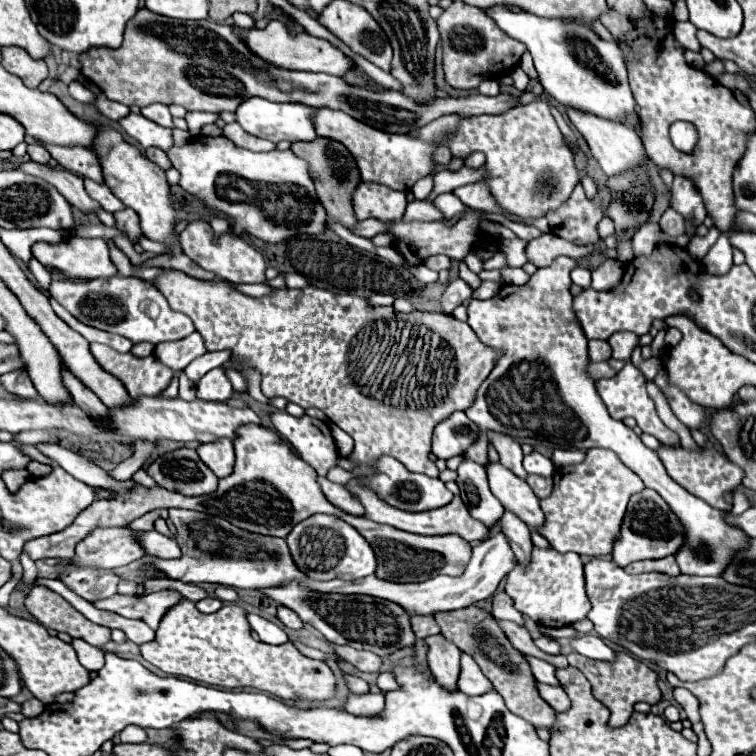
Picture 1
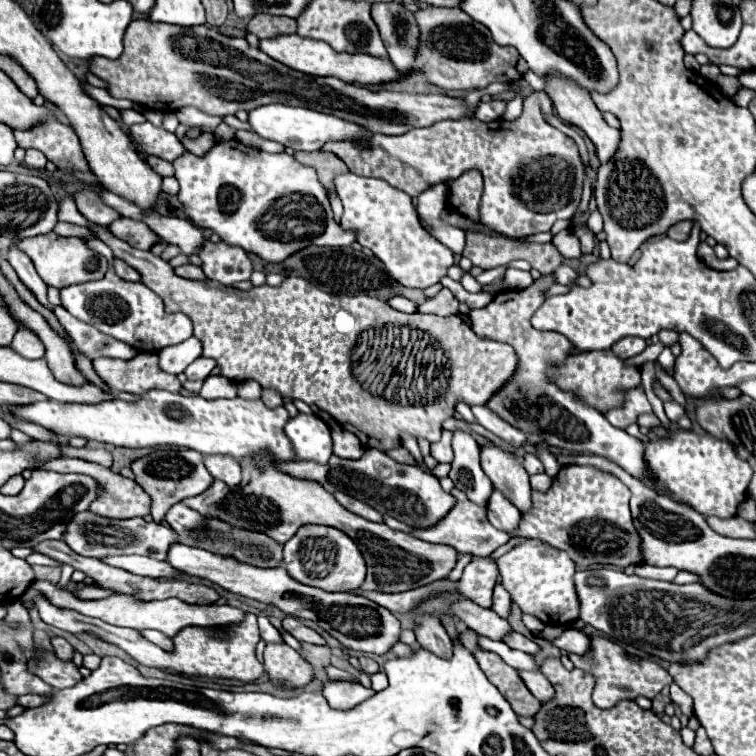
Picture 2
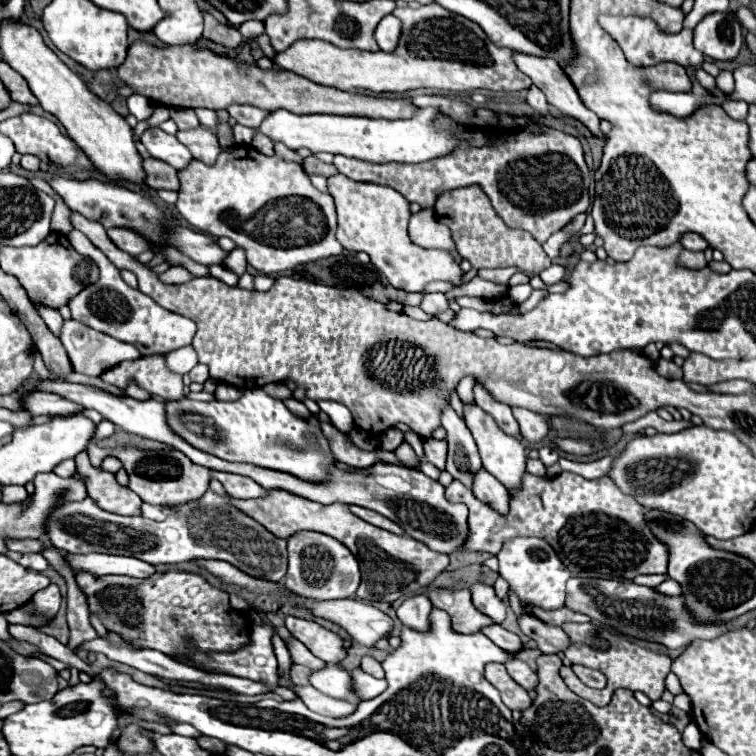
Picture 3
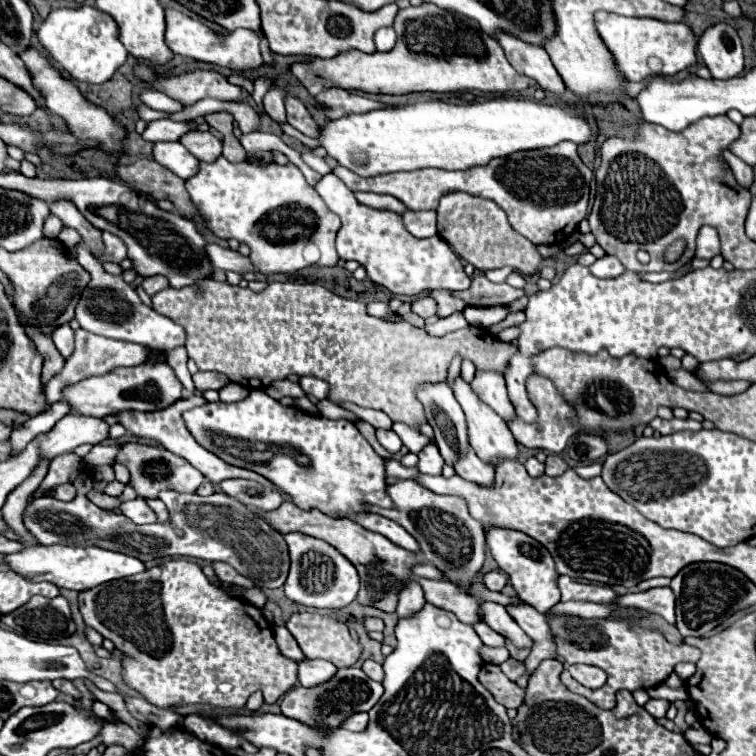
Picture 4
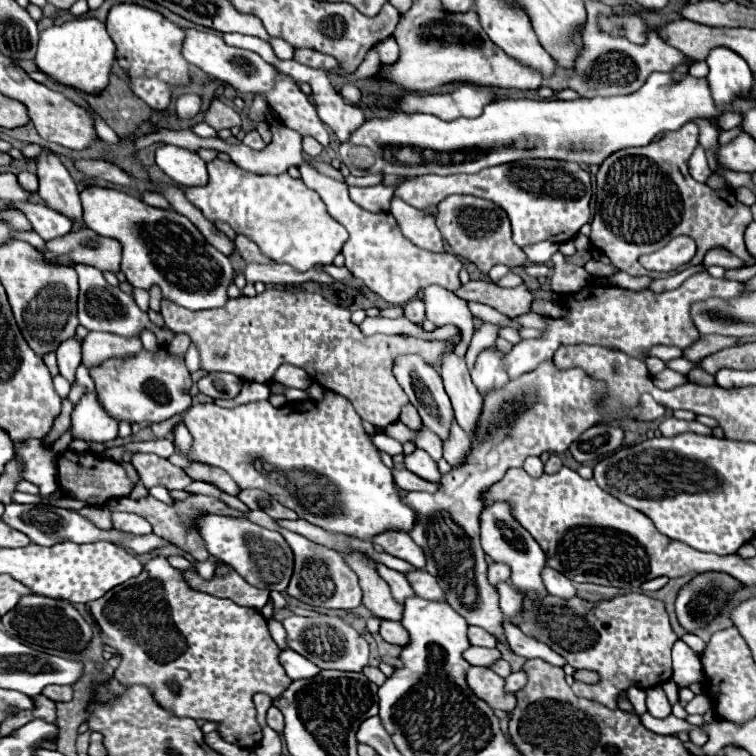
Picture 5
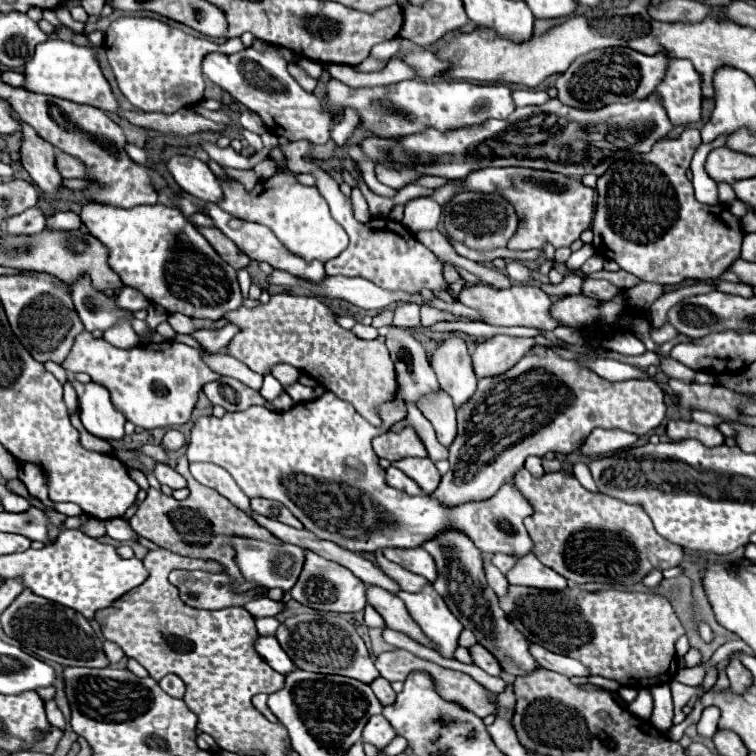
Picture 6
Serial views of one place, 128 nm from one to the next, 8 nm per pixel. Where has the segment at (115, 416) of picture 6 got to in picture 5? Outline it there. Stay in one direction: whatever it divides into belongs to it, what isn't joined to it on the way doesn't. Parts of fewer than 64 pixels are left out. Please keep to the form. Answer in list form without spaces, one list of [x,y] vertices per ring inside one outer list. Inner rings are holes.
[[[76,338],[64,340],[64,344],[56,348],[56,356],[58,356],[60,374],[70,382],[74,382],[74,372],[80,366],[80,342]],[[86,394],[72,412],[70,432],[74,440],[108,442],[118,436],[118,422],[110,418],[98,404],[96,394]]]

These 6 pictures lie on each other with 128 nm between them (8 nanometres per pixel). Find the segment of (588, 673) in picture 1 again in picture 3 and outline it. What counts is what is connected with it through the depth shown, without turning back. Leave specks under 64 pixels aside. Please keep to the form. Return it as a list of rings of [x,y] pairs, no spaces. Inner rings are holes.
[[[568,622],[568,624],[562,624],[562,630],[568,632],[568,636],[570,636],[570,646],[564,652],[566,658],[572,664],[582,664],[582,666],[600,670],[608,678],[608,684],[604,690],[593,689],[584,685],[571,667],[563,665],[560,669],[560,676],[578,696],[590,700],[596,706],[606,706],[610,702],[614,690],[628,688],[632,692],[636,692],[636,690],[644,692],[650,700],[660,700],[660,696],[664,692],[664,680],[666,680],[666,676],[670,672],[670,664],[672,664],[670,656],[645,649],[630,641],[626,636],[616,634],[616,632],[612,633],[606,628],[598,628],[592,622],[588,622],[588,624],[570,624]]]

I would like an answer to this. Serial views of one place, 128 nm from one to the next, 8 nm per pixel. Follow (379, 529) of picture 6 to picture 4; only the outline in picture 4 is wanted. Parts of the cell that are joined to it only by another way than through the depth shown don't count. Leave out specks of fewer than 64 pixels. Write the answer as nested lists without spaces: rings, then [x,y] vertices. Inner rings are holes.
[[[250,390],[250,394],[240,402],[208,402],[204,406],[186,410],[182,414],[188,432],[206,450],[214,452],[218,458],[232,466],[254,470],[274,482],[284,494],[288,494],[300,508],[318,508],[330,516],[350,516],[364,512],[364,502],[390,508],[392,500],[386,494],[384,460],[376,454],[370,442],[360,434],[350,420],[328,420],[316,418],[302,412],[296,406],[284,408],[278,400],[266,394],[266,390]],[[490,528],[488,536],[486,536],[486,544],[488,544],[490,552],[494,554],[496,564],[510,576],[516,594],[526,604],[534,606],[538,612],[544,614],[548,608],[552,608],[554,604],[560,602],[560,588],[556,588],[556,580],[560,574],[556,572],[550,552],[538,540],[534,540],[522,532],[514,532],[514,530],[506,530],[506,528]]]

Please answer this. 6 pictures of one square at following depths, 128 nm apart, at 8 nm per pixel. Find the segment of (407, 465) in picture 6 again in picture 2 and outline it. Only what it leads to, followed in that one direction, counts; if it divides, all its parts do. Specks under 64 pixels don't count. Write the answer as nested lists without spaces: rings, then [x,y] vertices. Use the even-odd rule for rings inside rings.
[[[444,430],[440,442],[432,444],[432,456],[438,462],[450,462],[452,460],[452,432]]]

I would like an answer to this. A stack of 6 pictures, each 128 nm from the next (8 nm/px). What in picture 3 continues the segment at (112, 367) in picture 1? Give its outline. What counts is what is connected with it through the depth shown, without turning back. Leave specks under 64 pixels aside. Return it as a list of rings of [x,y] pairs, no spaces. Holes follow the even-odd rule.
[[[140,356],[138,360],[120,362],[116,368],[102,372],[100,382],[116,388],[126,388],[130,382],[136,382],[146,392],[164,400],[180,400],[184,396],[182,376],[166,368],[164,356]]]

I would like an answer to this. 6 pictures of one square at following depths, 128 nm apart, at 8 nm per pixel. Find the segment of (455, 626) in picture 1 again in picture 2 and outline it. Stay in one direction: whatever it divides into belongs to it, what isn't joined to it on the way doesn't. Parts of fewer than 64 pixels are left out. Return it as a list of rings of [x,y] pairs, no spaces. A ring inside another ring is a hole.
[[[472,628],[460,630],[458,636],[460,636],[460,640],[464,640],[466,648],[472,648],[480,670],[502,692],[502,696],[510,702],[512,710],[518,716],[534,718],[536,712],[540,710],[540,702],[532,696],[532,692],[528,692],[528,688],[524,688],[524,682],[520,680],[518,670],[508,666],[508,664],[504,664],[504,660],[500,660],[500,656],[496,656],[496,654],[492,654],[488,650],[482,650],[476,644],[480,634],[472,632]]]

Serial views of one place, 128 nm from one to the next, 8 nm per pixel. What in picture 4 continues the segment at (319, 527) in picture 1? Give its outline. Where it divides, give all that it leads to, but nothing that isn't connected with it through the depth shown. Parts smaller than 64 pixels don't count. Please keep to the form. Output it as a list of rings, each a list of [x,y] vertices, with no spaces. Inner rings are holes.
[[[290,532],[284,536],[284,540],[290,550],[290,574],[284,590],[290,600],[314,608],[342,608],[356,598],[360,578],[354,564],[348,562],[346,556],[336,552],[336,548],[332,548],[328,542],[300,532]]]

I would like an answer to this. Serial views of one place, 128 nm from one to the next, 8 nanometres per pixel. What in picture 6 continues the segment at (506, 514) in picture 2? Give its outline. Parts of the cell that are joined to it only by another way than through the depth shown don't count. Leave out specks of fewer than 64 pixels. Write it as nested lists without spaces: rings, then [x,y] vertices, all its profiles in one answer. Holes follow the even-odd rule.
[[[438,392],[438,394],[432,394],[428,398],[422,398],[418,408],[432,422],[436,436],[438,436],[438,442],[442,446],[450,448],[450,444],[458,432],[456,408],[452,404],[452,398],[446,392]]]

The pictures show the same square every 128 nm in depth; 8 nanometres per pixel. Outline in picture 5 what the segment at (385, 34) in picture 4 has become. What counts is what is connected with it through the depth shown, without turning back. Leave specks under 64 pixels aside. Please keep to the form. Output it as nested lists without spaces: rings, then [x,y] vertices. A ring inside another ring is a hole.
[[[388,36],[388,40],[382,40],[380,44],[376,44],[374,50],[380,54],[380,60],[384,64],[392,64],[398,58],[398,44],[396,44],[396,40],[392,36]]]

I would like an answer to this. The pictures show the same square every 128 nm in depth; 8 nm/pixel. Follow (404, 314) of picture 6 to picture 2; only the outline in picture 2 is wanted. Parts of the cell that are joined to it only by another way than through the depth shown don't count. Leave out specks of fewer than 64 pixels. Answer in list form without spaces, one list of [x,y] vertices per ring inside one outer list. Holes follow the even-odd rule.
[[[442,288],[434,298],[426,300],[422,306],[418,306],[418,310],[438,314],[438,316],[452,316],[452,314],[458,314],[458,306],[460,306],[460,302],[456,300],[456,296],[448,288]]]

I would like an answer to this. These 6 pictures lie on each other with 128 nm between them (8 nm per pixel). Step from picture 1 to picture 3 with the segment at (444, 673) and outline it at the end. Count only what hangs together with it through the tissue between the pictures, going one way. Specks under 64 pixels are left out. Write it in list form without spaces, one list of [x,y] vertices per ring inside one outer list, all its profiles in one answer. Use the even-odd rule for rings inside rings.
[[[412,596],[404,600],[398,608],[398,618],[404,626],[416,630],[416,632],[428,632],[430,620],[428,614],[432,612],[432,602],[426,596]]]

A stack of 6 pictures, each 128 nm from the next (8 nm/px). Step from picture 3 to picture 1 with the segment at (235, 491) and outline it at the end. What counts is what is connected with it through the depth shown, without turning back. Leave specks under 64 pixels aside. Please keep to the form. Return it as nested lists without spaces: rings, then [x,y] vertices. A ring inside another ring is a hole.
[[[216,440],[216,444],[200,444],[196,452],[218,478],[228,476],[234,468],[234,448],[230,440]]]

